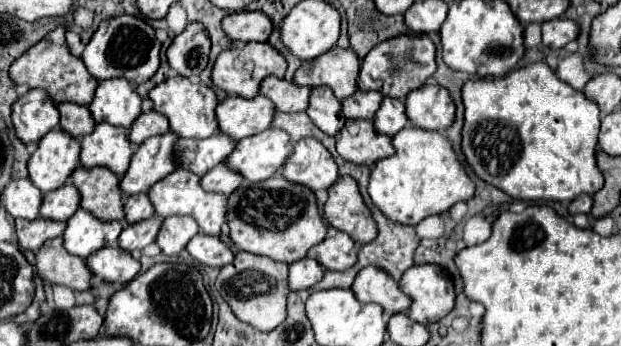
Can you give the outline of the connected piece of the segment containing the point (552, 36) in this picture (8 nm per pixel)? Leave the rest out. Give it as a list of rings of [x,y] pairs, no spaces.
[[[559,17],[553,21],[545,21],[543,27],[543,43],[551,49],[561,49],[567,43],[575,41],[579,35],[579,25],[567,17]]]

